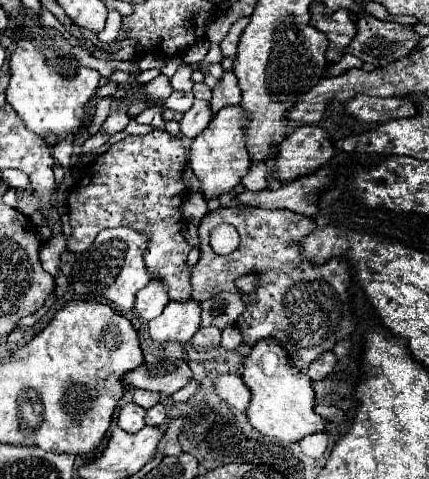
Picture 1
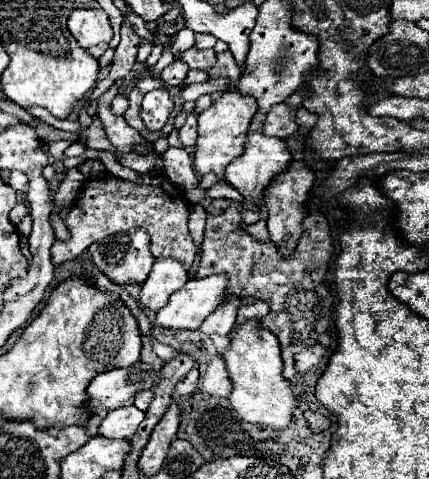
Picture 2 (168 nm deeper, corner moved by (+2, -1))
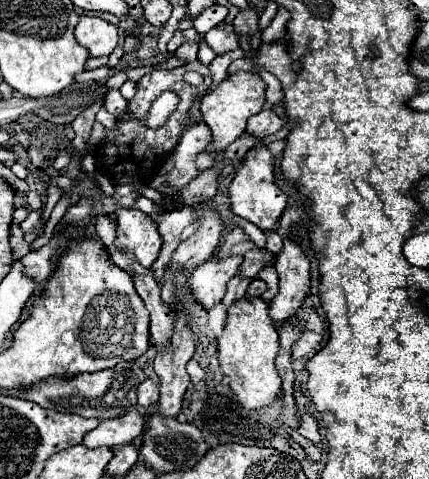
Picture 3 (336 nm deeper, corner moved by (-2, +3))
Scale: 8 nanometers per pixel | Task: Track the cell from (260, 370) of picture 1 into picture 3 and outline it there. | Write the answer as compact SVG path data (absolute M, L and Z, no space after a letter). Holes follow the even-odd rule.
M245 296L243 300L237 300L229 308L223 336L219 338L219 364L221 364L221 370L225 372L225 376L229 376L229 380L231 380L229 386L245 410L259 410L259 408L271 406L277 400L277 396L281 392L281 378L279 378L277 368L275 368L277 352L279 352L279 336L277 336L273 320L269 316L269 306L261 298L249 300Z

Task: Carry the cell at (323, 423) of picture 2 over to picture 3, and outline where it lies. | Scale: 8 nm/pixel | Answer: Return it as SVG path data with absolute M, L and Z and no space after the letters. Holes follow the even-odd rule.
M305 414L305 416L301 418L299 432L301 432L307 440L311 440L311 442L315 442L315 444L319 444L319 442L321 442L321 428L319 428L319 420L317 420L315 416L311 416L311 414Z

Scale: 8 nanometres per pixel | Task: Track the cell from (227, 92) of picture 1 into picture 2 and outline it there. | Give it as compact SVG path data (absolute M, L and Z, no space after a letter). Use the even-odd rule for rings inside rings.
M229 50L217 54L217 62L215 62L215 64L211 66L211 70L209 70L209 78L221 78L221 76L225 76L225 78L231 80L229 90L235 88L237 78L241 76L241 70L239 70L235 58L231 58L231 52L229 52Z

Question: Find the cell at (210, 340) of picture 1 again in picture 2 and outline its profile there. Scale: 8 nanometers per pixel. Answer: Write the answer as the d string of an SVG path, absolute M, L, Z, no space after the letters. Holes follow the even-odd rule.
M229 296L225 304L221 304L199 328L199 332L203 334L229 334L229 330L233 328L235 324L235 318L237 318L237 308L241 304L241 298L237 296Z

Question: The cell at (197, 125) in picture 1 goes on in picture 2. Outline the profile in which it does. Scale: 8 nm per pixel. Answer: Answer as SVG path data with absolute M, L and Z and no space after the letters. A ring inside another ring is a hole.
M189 114L187 122L179 130L179 140L183 146L195 146L195 142L197 142L197 114Z

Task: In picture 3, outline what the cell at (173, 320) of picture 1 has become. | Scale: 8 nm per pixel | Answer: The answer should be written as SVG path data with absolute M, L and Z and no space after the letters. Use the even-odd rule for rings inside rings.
M231 256L225 260L207 260L203 266L199 266L187 280L193 300L209 312L217 302L221 302L225 284L237 274L241 262L243 258Z

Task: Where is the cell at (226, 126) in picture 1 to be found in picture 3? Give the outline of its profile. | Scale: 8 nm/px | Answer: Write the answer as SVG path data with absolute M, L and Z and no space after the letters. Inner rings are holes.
M239 72L229 78L225 78L211 94L205 94L201 98L201 114L205 124L211 128L213 142L211 142L211 154L219 156L231 142L239 140L245 134L247 120L261 112L265 102L265 84L255 72Z

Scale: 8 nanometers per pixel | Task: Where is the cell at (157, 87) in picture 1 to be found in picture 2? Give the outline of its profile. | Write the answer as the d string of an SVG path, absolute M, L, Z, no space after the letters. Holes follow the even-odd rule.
M173 60L173 64L169 64L169 66L163 68L161 78L163 78L163 82L167 82L167 84L179 86L179 84L185 80L187 70L189 70L189 66L187 66L183 60Z

